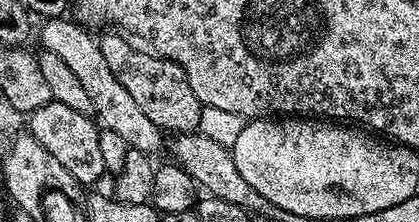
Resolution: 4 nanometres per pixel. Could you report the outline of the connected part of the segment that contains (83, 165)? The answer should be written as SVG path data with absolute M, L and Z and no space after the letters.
M52 99L47 106L39 106L39 110L28 113L27 120L28 135L35 137L55 157L59 168L69 171L71 178L81 185L89 186L106 175L103 154L99 150L99 128L93 116L79 114L79 110L71 110L71 106L63 106L63 102Z

